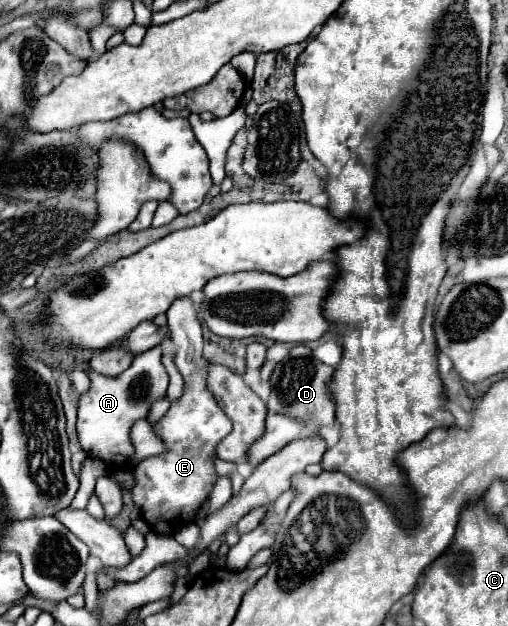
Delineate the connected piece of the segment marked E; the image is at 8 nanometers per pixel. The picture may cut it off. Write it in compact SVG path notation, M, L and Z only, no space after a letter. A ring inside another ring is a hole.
M178 298L166 312L170 338L176 344L176 368L184 378L182 396L170 406L168 414L160 422L154 422L152 428L166 444L166 452L142 460L134 468L134 486L130 490L134 506L140 510L140 516L150 524L158 534L176 534L180 528L196 522L196 514L202 508L202 502L210 496L218 474L214 468L216 442L228 436L232 430L230 418L216 404L212 394L208 394L204 366L208 362L202 356L202 328L192 310L190 298Z

